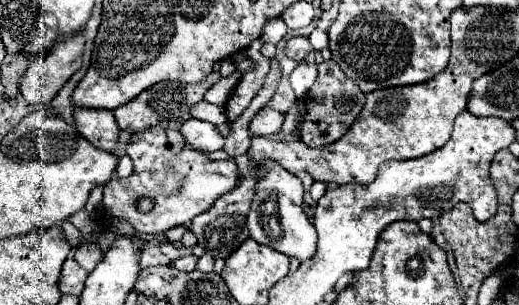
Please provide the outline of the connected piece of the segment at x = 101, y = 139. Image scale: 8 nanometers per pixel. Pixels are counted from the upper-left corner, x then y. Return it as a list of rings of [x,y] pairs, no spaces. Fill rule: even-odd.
[[[75,109],[77,131],[95,147],[113,153],[117,147],[119,127],[115,123],[113,111],[105,109]]]

